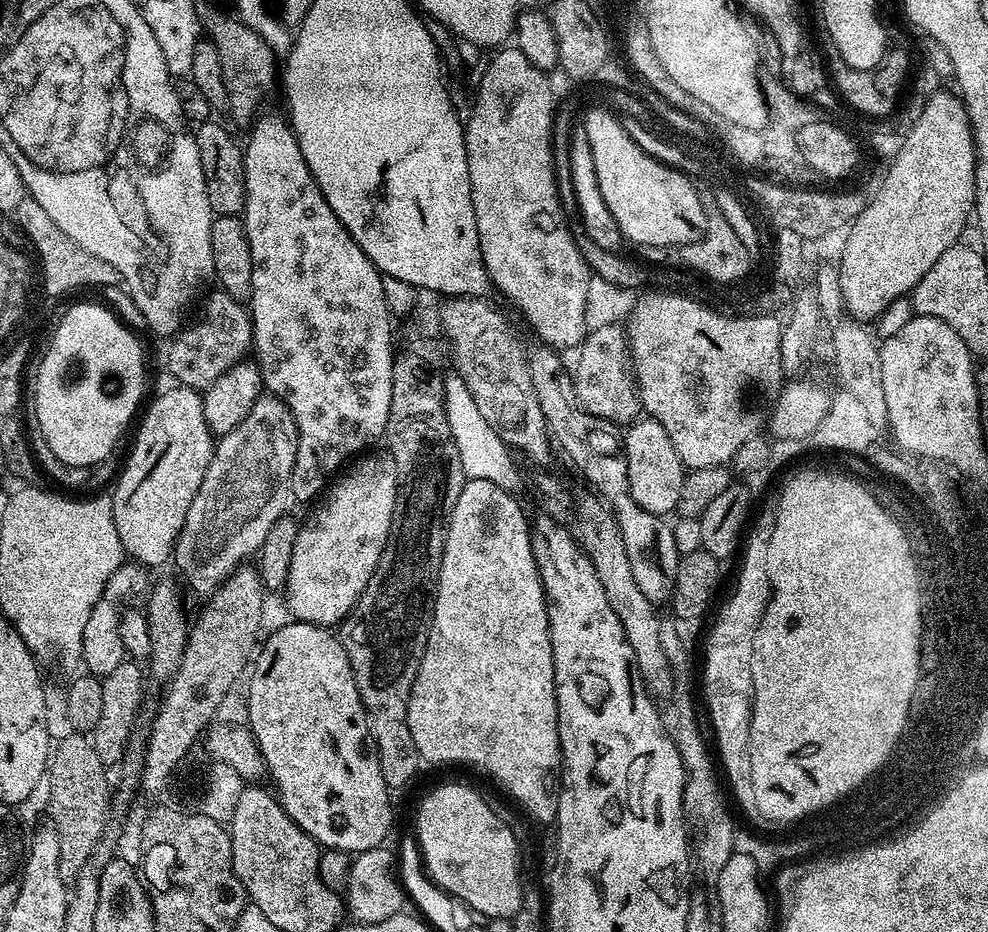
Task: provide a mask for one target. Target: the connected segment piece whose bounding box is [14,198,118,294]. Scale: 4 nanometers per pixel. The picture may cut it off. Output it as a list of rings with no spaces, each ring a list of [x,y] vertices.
[[[26,198],[22,202],[18,202],[14,219],[17,220],[15,223],[18,225],[19,231],[23,235],[25,232],[29,242],[36,247],[34,252],[37,257],[52,256],[53,292],[70,294],[75,288],[104,288],[107,284],[117,283],[118,277],[114,266],[110,266],[110,262],[102,262],[102,258],[90,254],[85,248],[75,244],[66,233],[58,230],[58,226],[54,226],[50,214],[46,214],[46,210],[42,210],[42,206],[38,206],[36,200]]]

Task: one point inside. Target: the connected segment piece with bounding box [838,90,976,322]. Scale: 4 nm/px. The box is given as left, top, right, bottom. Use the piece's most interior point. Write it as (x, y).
(921, 209)

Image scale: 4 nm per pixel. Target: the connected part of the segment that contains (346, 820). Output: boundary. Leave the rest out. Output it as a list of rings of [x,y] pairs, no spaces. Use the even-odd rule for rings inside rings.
[[[287,622],[277,632],[272,633],[264,646],[261,645],[258,655],[255,657],[256,669],[252,672],[252,681],[248,684],[248,728],[253,740],[255,740],[263,767],[272,775],[272,780],[276,783],[274,787],[275,795],[278,797],[280,805],[286,810],[286,814],[295,822],[299,828],[310,838],[314,838],[321,849],[337,848],[349,854],[365,852],[371,848],[381,847],[388,836],[388,831],[392,828],[392,804],[388,801],[390,789],[388,783],[382,778],[382,766],[378,762],[376,745],[372,743],[372,735],[368,729],[368,715],[364,709],[362,698],[358,694],[356,679],[350,666],[350,658],[346,650],[340,645],[340,637],[335,631],[319,624],[306,624],[303,622]]]

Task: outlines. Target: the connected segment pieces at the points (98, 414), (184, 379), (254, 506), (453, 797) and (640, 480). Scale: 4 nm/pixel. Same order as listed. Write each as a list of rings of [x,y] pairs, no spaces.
[[[76,304],[60,320],[60,325],[55,325],[50,339],[47,341],[47,348],[43,355],[39,357],[40,369],[36,372],[36,403],[34,409],[37,414],[38,426],[49,443],[50,450],[58,458],[70,466],[91,467],[92,465],[103,465],[107,456],[116,448],[116,443],[120,440],[120,435],[128,428],[128,423],[132,420],[132,415],[136,412],[136,407],[140,404],[140,399],[144,396],[144,352],[140,349],[140,344],[136,341],[136,336],[111,312],[108,308],[103,308],[100,304]]]
[[[213,290],[203,297],[200,317],[192,325],[181,327],[168,348],[168,368],[177,385],[203,390],[217,380],[226,370],[241,363],[249,355],[252,344],[252,317],[241,301],[230,298],[230,294]]]
[[[271,394],[261,395],[239,426],[230,430],[230,434],[219,437],[206,478],[202,478],[202,486],[198,486],[194,502],[190,502],[190,514],[186,514],[186,522],[174,549],[174,564],[180,567],[190,591],[197,592],[201,598],[211,596],[235,574],[237,568],[259,553],[262,542],[266,542],[266,534],[270,534],[270,526],[285,515],[287,508],[284,507],[290,504],[297,450],[298,430],[294,418],[286,405]]]
[[[440,784],[420,804],[416,812],[416,830],[423,864],[427,874],[445,892],[475,908],[484,908],[491,916],[515,916],[521,907],[522,867],[518,844],[511,826],[498,818],[488,800],[484,801],[472,788],[464,784]]]
[[[640,418],[623,433],[622,439],[629,474],[629,492],[634,502],[642,510],[656,516],[667,517],[668,512],[675,513],[686,469],[678,458],[666,430],[662,430],[662,426],[656,420]]]

